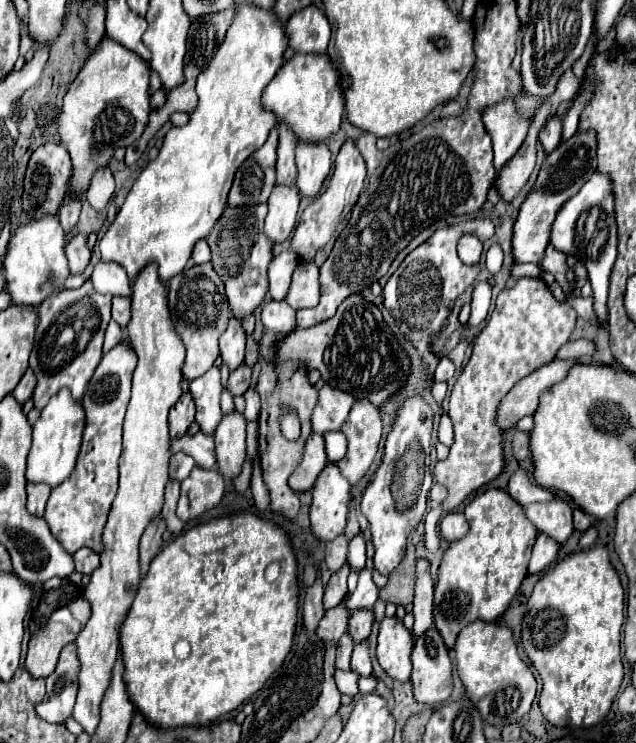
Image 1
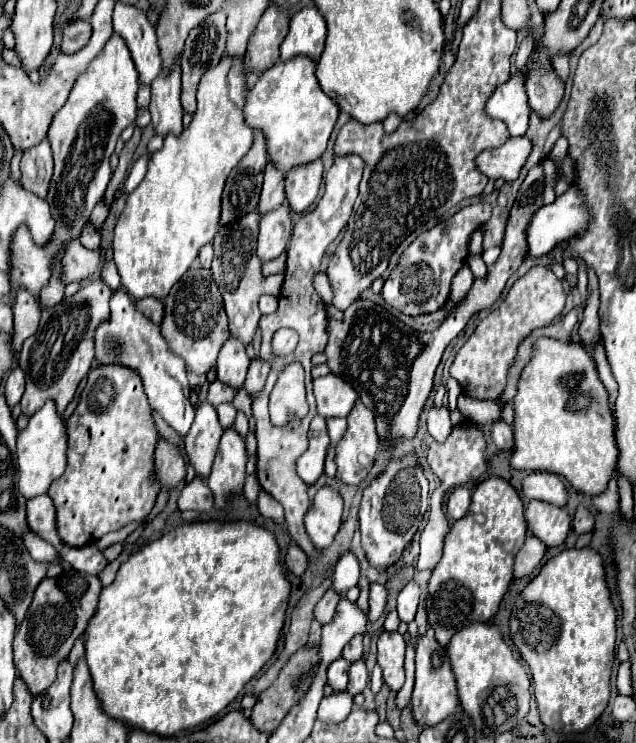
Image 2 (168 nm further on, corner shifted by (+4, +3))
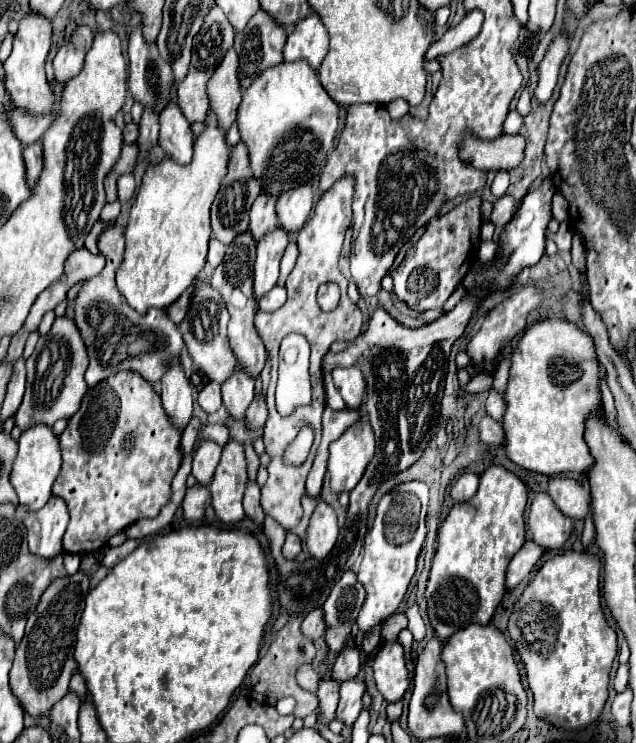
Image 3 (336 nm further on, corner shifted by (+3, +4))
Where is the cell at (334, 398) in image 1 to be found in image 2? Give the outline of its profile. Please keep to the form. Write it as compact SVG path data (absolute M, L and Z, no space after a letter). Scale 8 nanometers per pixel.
M326 374L314 380L314 394L318 402L318 414L324 418L348 416L356 402L356 390L336 374Z

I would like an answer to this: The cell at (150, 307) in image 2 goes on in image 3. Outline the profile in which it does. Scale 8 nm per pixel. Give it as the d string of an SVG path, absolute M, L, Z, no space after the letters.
M191 287L171 305L171 307L167 307L165 311L167 311L167 315L169 315L169 319L173 321L173 323L181 323L181 317L185 317L185 311L187 311L187 303L189 303L189 291L191 291Z

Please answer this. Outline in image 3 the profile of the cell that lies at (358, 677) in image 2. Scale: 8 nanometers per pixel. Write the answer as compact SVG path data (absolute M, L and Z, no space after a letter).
M349 679L345 683L341 683L341 699L339 699L339 707L337 707L337 717L343 723L353 725L363 703L361 697L367 691L367 685L359 679Z

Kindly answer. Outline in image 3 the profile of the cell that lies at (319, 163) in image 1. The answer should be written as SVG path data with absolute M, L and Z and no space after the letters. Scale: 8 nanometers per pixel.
M311 183L293 187L291 191L285 191L279 195L277 201L277 217L279 225L287 231L297 231L307 221L313 207L313 189Z

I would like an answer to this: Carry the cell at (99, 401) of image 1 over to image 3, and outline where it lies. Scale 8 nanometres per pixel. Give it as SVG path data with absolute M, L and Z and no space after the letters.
M119 371L89 389L79 411L69 419L65 431L59 435L63 467L53 485L53 495L67 503L71 517L63 535L63 549L75 555L97 553L107 545L107 537L125 531L125 527L139 519L157 517L171 497L171 481L181 465L179 439L181 435L169 427L165 411L161 411L159 395L135 371Z

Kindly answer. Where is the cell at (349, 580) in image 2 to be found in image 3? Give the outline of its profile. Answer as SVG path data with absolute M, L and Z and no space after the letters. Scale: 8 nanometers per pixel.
M345 571L341 581L333 587L329 599L323 605L327 635L325 641L333 651L341 651L347 645L347 637L357 619L361 603L365 599L365 589L357 581L353 571Z

